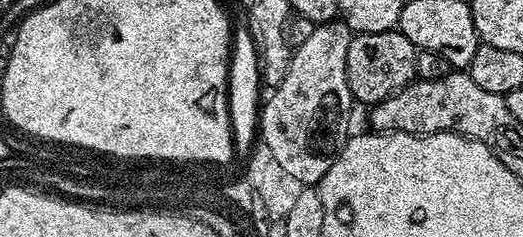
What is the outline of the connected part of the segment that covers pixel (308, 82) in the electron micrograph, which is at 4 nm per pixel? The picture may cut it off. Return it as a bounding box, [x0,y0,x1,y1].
[258,20,353,184]

